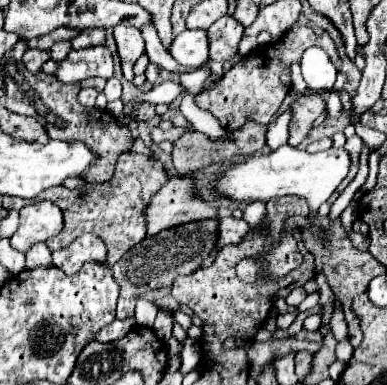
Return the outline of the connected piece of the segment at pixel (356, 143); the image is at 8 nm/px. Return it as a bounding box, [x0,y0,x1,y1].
[336,136,362,194]

